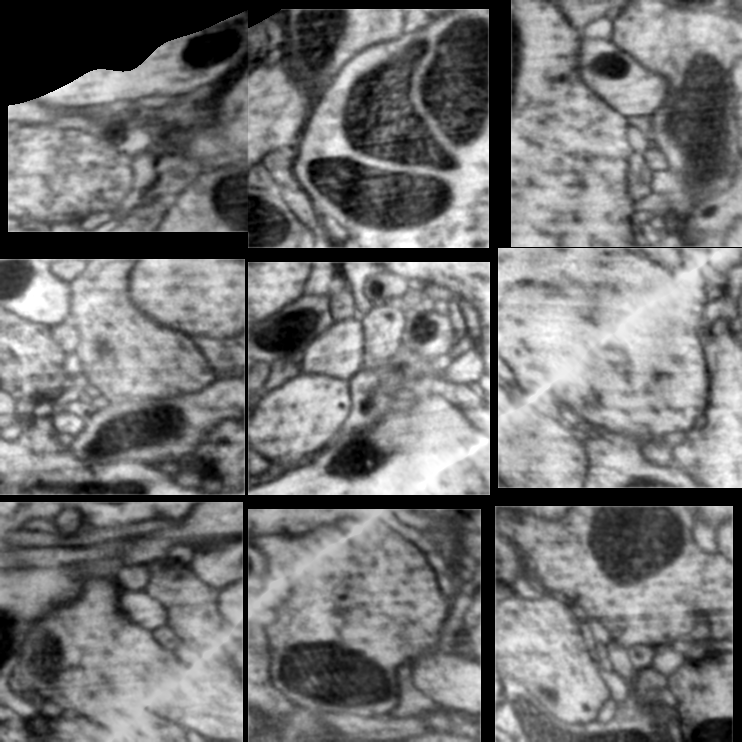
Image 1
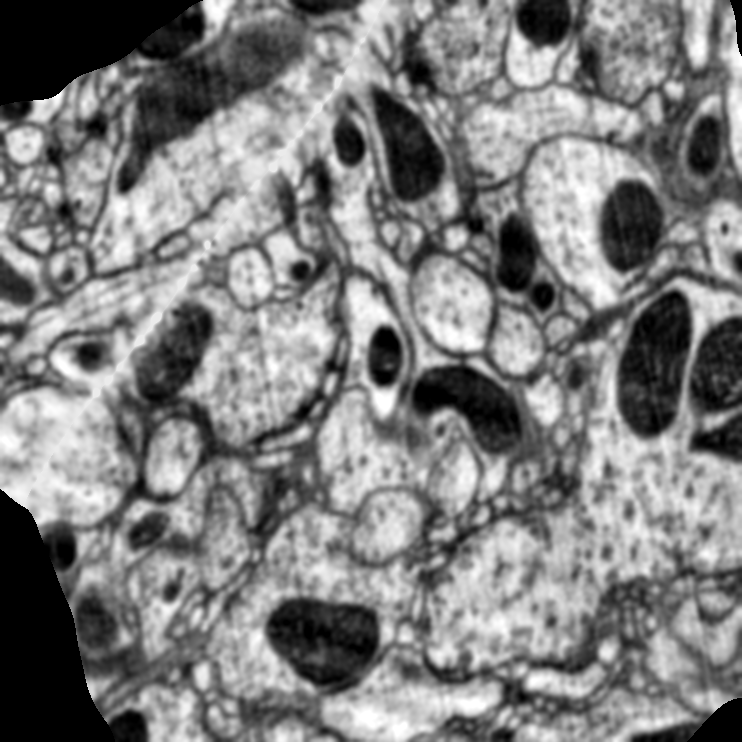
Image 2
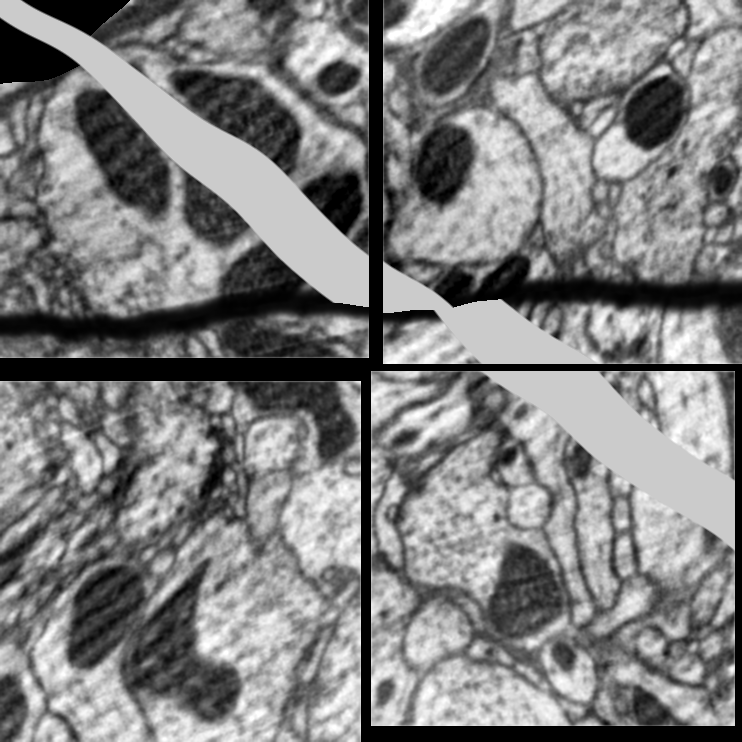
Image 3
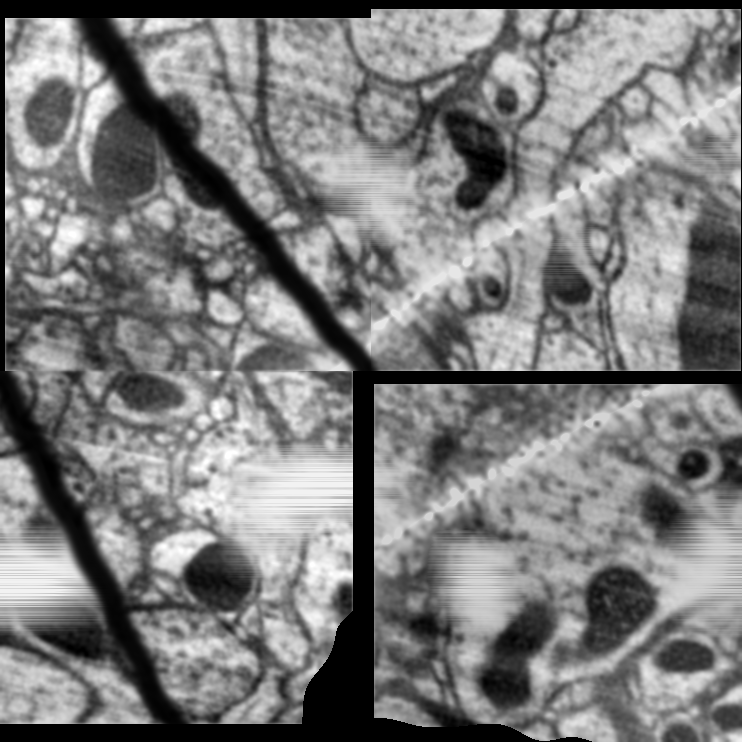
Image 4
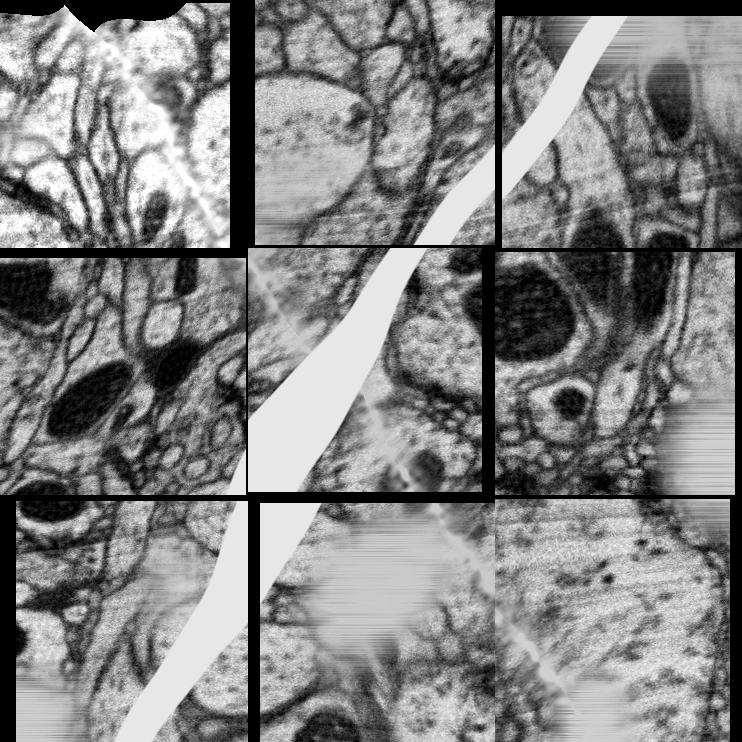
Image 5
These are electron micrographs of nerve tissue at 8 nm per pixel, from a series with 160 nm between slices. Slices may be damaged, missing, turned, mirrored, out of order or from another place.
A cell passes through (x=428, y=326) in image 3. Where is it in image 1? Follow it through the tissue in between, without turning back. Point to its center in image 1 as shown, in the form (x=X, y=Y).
(x=302, y=415)

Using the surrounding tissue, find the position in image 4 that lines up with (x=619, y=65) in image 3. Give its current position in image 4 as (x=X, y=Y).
(x=185, y=629)

